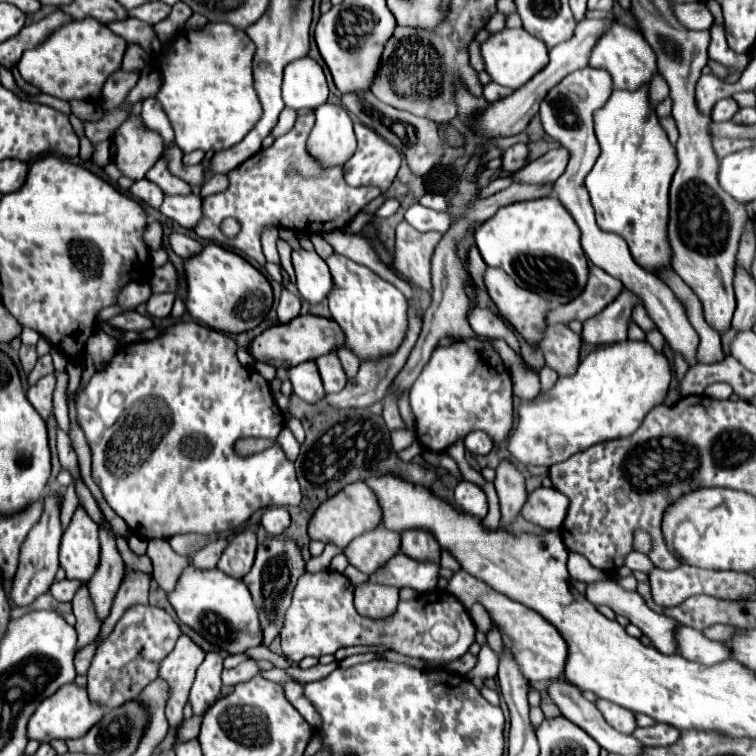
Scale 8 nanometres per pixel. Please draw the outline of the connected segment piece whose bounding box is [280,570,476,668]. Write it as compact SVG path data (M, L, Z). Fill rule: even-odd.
M322 570L316 574L306 572L298 578L292 604L286 610L284 626L280 630L282 650L288 660L298 664L306 656L320 658L324 654L334 654L338 648L362 644L382 646L410 658L420 658L434 668L444 668L448 662L464 656L474 642L476 626L470 614L460 600L448 592L424 592L412 600L400 600L396 612L386 618L368 618L354 608L352 590L354 584L334 570ZM438 628L444 630L444 634L438 634Z

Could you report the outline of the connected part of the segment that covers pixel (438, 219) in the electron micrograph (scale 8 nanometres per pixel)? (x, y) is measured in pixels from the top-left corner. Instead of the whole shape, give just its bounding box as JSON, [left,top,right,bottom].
[406,202,452,234]

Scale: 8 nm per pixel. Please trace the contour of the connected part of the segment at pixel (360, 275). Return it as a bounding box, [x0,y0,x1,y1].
[326,254,408,360]

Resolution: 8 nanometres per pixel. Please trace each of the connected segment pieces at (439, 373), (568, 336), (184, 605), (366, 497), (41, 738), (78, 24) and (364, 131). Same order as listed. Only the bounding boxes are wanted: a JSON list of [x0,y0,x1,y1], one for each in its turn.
[[410,340,512,452],[540,324,580,374],[168,566,262,654],[308,482,382,548],[28,684,104,744],[18,18,126,100],[344,122,400,192]]

